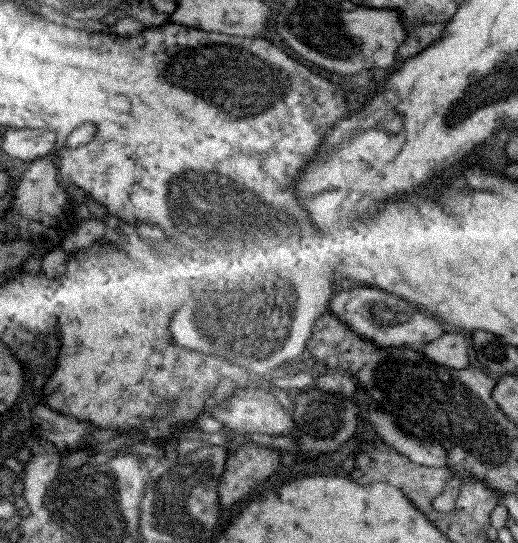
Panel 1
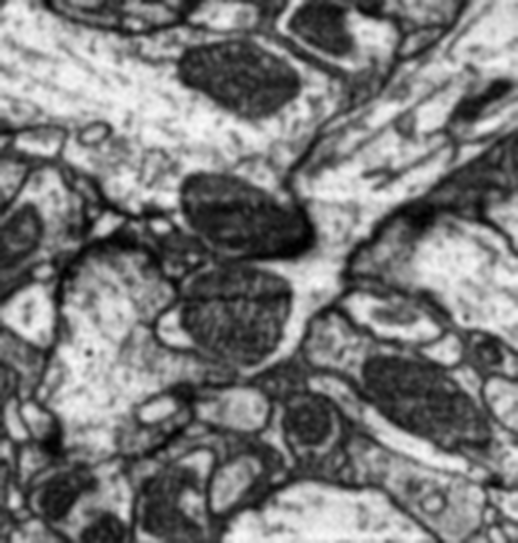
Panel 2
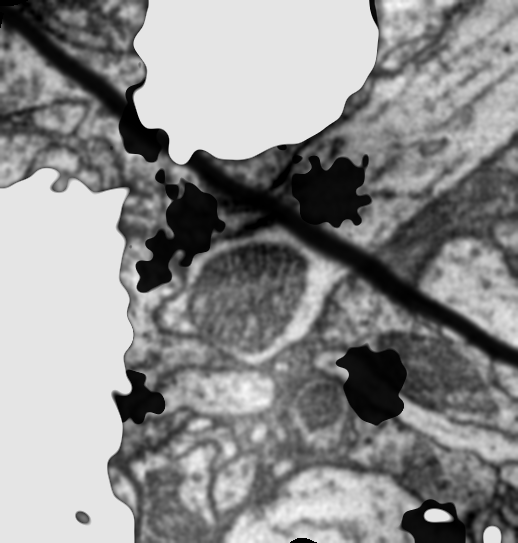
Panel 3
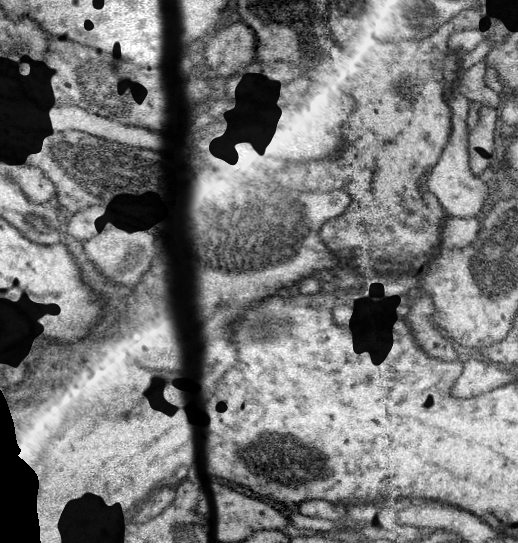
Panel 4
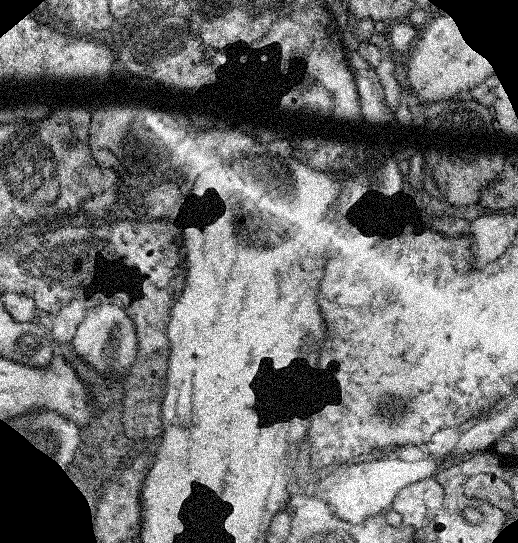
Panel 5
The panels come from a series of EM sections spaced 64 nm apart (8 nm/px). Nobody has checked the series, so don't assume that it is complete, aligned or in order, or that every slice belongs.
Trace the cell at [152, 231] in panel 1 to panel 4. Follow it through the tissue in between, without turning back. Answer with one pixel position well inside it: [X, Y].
[344, 314]

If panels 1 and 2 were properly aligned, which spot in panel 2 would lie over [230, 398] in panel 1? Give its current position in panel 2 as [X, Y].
[222, 399]

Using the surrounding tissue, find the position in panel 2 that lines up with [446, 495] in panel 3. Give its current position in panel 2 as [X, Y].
[434, 513]

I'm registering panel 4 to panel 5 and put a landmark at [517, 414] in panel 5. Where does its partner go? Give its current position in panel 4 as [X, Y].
[388, 526]

